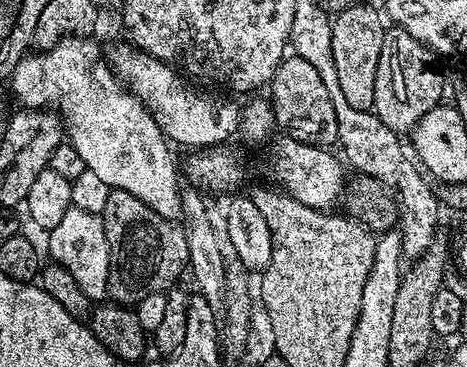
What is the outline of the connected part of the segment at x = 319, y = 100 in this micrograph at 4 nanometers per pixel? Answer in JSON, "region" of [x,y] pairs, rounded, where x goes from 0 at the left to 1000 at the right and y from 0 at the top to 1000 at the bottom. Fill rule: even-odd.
{"region":[[[636,153],[606,158],[591,185],[587,210],[574,226],[574,264],[587,294],[593,351],[617,376],[655,387],[664,398],[704,401],[724,384],[719,305],[711,305],[711,270],[694,243],[694,218],[660,163]],[[578,245],[578,248],[576,248]],[[709,387],[709,392],[704,390]]]}

